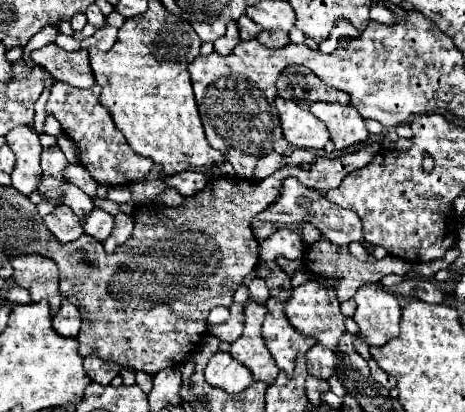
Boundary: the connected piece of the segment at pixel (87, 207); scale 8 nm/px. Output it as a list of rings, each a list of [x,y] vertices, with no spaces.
[[[65,182],[65,188],[61,188],[61,200],[67,204],[79,218],[85,218],[93,210],[93,200],[77,186]]]

